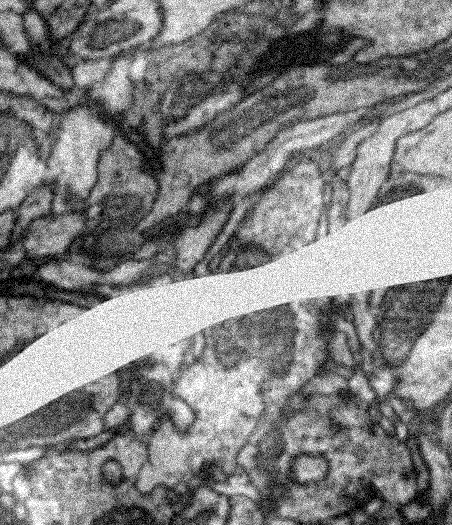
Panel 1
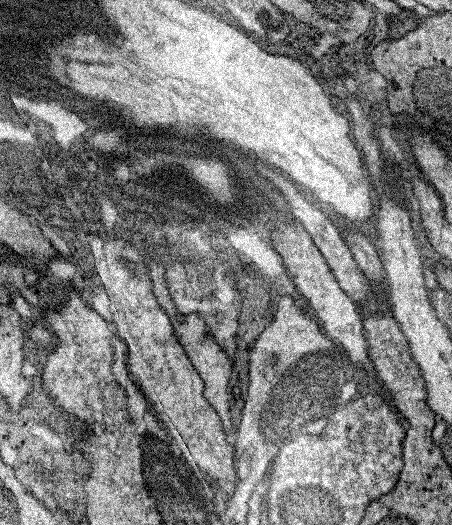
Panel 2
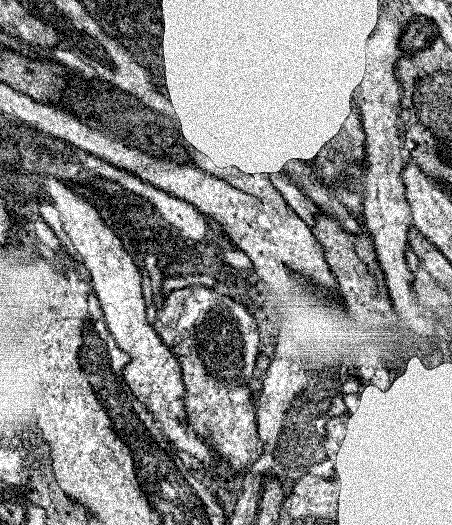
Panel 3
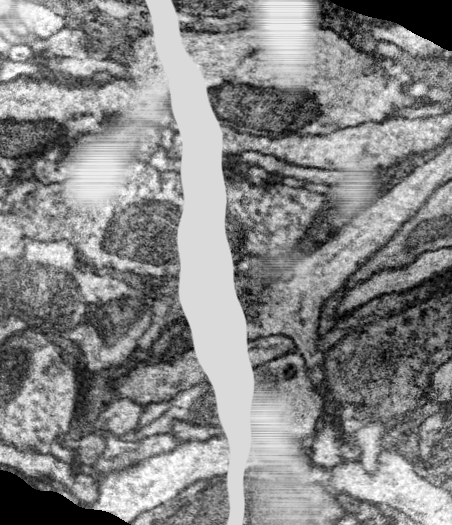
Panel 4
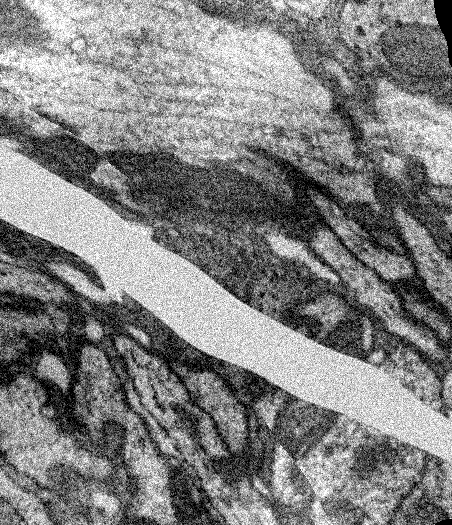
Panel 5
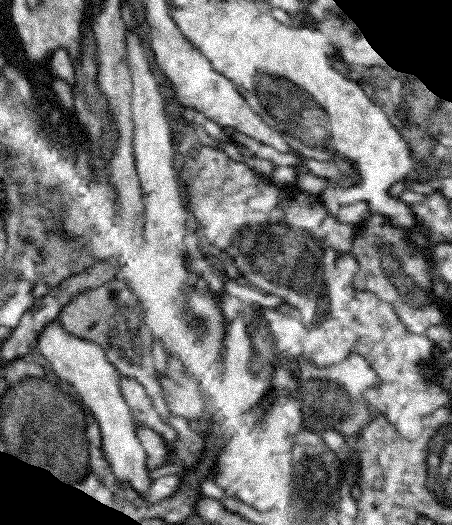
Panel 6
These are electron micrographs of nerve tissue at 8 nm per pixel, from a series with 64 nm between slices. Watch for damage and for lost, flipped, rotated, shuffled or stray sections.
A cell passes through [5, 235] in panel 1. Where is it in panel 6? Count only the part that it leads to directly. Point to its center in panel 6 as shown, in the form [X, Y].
[157, 452]

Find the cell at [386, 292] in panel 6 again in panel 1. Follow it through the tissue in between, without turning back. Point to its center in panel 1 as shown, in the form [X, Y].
[304, 413]

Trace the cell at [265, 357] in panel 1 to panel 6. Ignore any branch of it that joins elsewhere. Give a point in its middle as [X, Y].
[281, 241]

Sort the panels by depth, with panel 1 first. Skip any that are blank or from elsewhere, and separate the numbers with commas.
1, 6, 4, 3, 2, 5

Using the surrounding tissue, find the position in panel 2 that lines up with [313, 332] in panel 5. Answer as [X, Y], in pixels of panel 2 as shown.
[287, 363]

